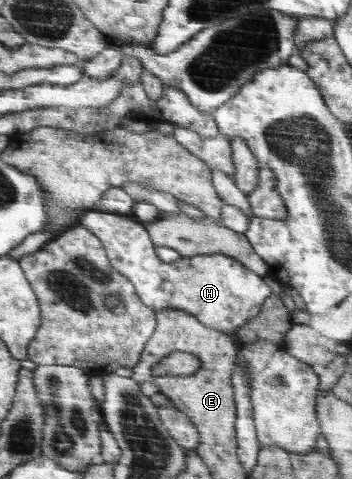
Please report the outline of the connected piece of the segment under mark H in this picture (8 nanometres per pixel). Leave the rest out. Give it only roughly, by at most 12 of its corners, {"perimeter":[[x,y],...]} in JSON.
{"perimeter":[[89,209],[144,304],[236,338],[272,295],[221,253],[164,263],[143,224]]}

